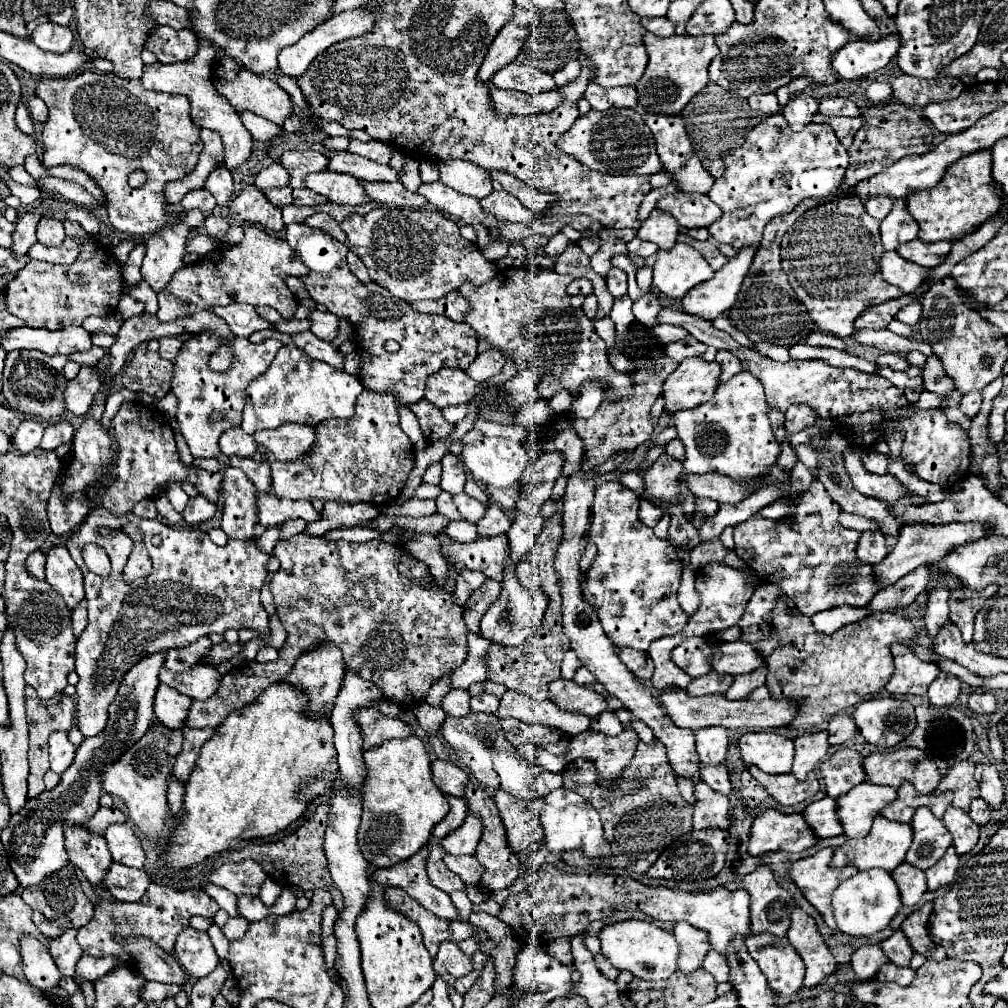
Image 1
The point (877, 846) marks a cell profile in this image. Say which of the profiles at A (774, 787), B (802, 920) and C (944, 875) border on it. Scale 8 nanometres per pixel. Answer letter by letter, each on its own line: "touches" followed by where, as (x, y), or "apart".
A: apart
B: apart
C: apart

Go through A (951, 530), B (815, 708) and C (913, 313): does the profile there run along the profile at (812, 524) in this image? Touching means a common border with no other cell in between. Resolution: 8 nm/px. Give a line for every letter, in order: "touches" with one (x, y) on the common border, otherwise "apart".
A: touches (874, 576)
B: touches (804, 613)
C: apart

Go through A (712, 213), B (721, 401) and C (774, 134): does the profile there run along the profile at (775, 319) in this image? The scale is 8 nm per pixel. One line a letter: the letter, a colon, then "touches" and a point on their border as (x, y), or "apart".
A: apart
B: apart
C: touches (783, 214)

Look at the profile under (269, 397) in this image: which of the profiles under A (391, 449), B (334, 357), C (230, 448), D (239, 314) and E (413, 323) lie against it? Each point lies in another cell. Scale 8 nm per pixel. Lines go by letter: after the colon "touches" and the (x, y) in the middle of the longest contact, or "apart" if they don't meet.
A: touches (342, 418)
B: touches (312, 357)
C: touches (245, 431)
D: touches (259, 330)
E: touches (361, 381)

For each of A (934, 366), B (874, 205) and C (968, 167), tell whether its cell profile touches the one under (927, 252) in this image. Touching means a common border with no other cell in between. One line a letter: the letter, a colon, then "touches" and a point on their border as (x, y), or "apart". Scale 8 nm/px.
A: apart
B: apart
C: touches (934, 242)

